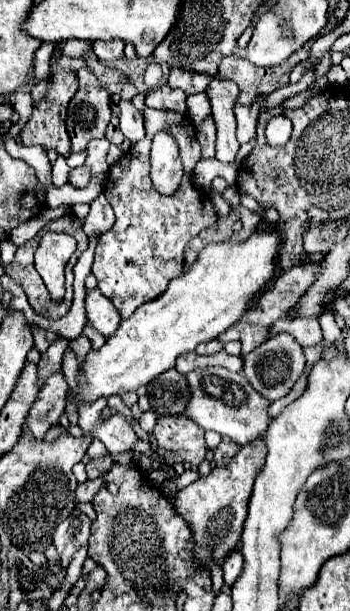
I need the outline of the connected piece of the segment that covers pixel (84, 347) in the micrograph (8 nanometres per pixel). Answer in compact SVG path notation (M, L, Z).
M80 335L78 338L70 340L68 348L75 353L79 363L82 363L87 353L92 350L92 345L87 337Z

